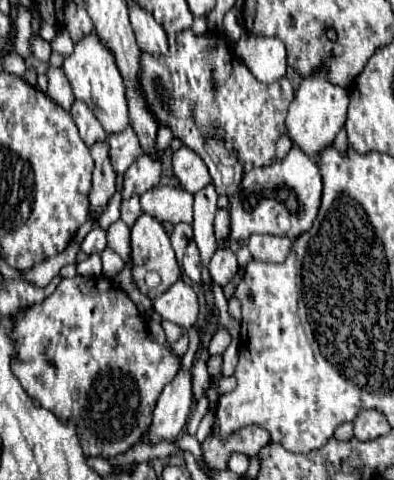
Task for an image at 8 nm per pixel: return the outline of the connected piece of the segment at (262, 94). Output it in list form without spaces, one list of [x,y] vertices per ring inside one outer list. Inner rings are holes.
[[[190,30],[170,36],[170,52],[166,58],[142,54],[140,84],[158,122],[172,126],[174,136],[202,156],[210,168],[218,194],[232,196],[230,192],[238,190],[240,180],[248,170],[274,162],[276,142],[286,132],[284,118],[294,98],[294,90],[288,78],[280,78],[274,84],[258,82],[252,72],[232,52],[228,52],[222,38],[214,34],[194,36]],[[190,100],[196,100],[194,116],[190,114]],[[202,140],[208,144],[226,144],[226,154],[218,154],[218,158],[224,166],[234,168],[236,174],[232,186],[226,188],[222,184],[222,174],[204,152]]]

